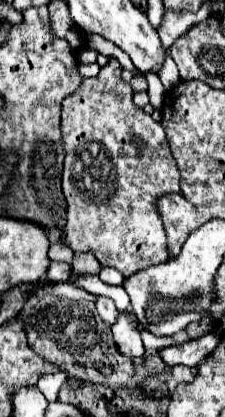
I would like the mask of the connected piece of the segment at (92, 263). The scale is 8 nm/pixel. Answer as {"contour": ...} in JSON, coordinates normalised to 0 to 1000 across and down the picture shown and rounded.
{"contour":[[[404,602],[324,612],[324,664],[360,659],[440,659],[449,635]]]}

